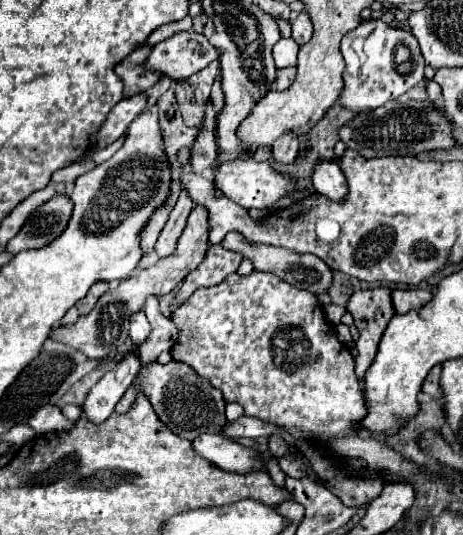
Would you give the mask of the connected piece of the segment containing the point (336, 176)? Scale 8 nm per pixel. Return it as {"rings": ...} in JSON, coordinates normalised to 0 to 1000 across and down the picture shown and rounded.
{"rings":[[[691,299],[674,318],[674,348],[713,374],[739,374],[752,359],[747,333],[721,299]]]}

